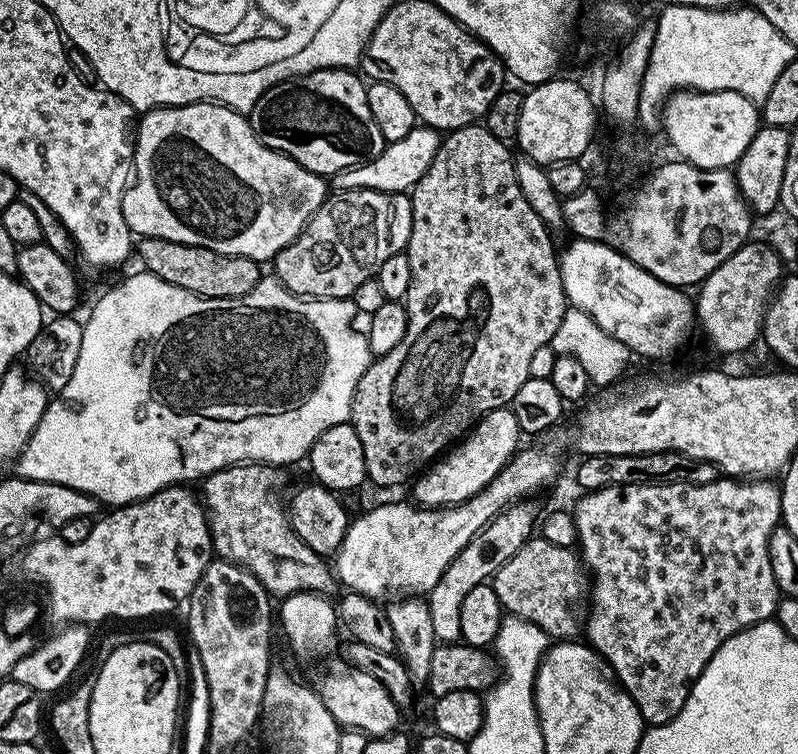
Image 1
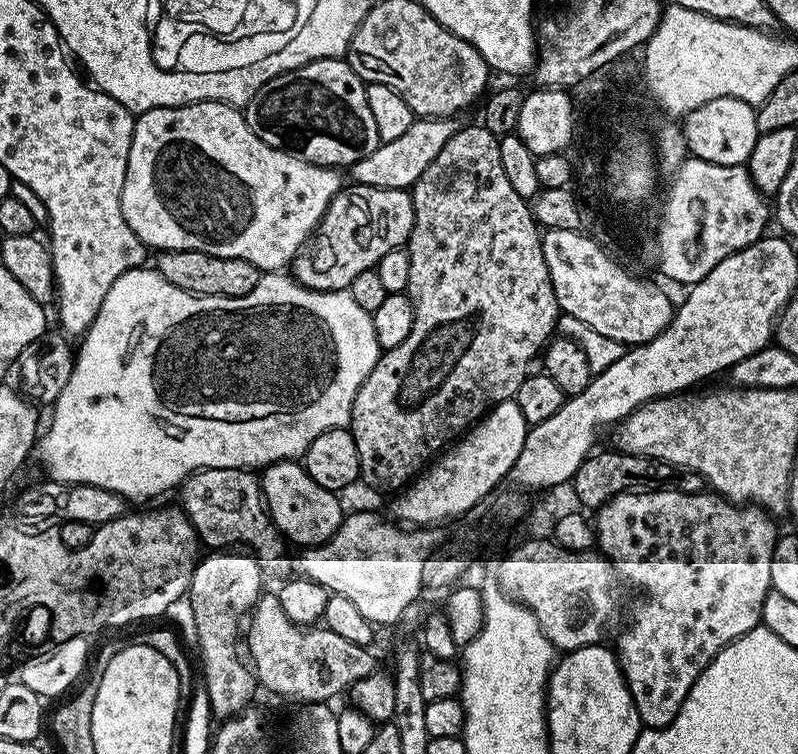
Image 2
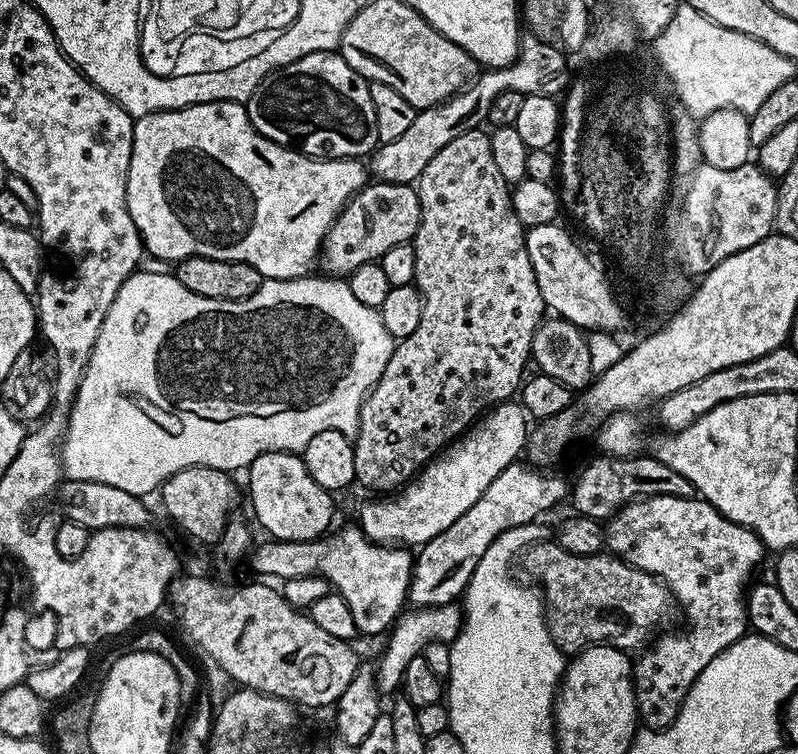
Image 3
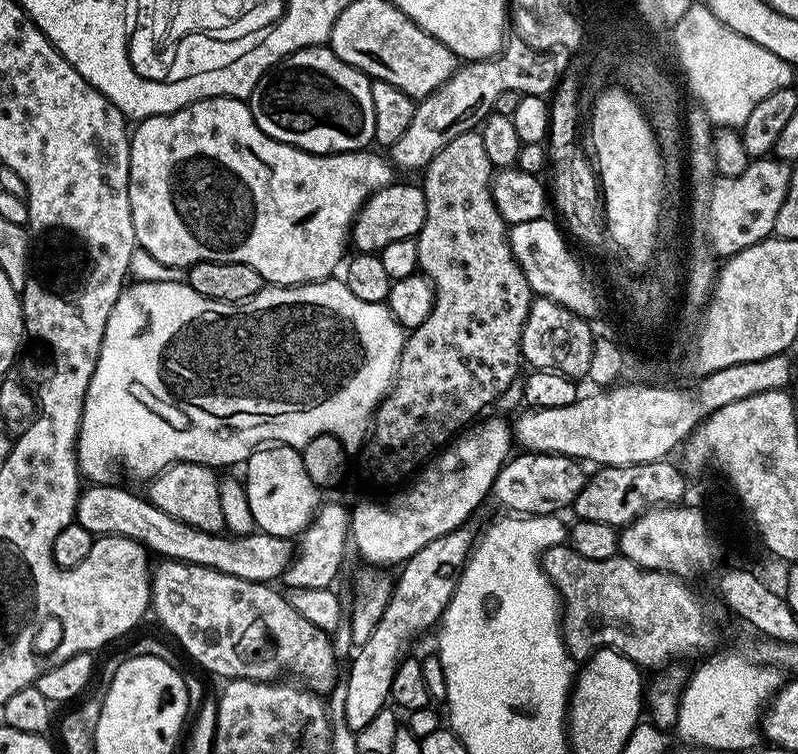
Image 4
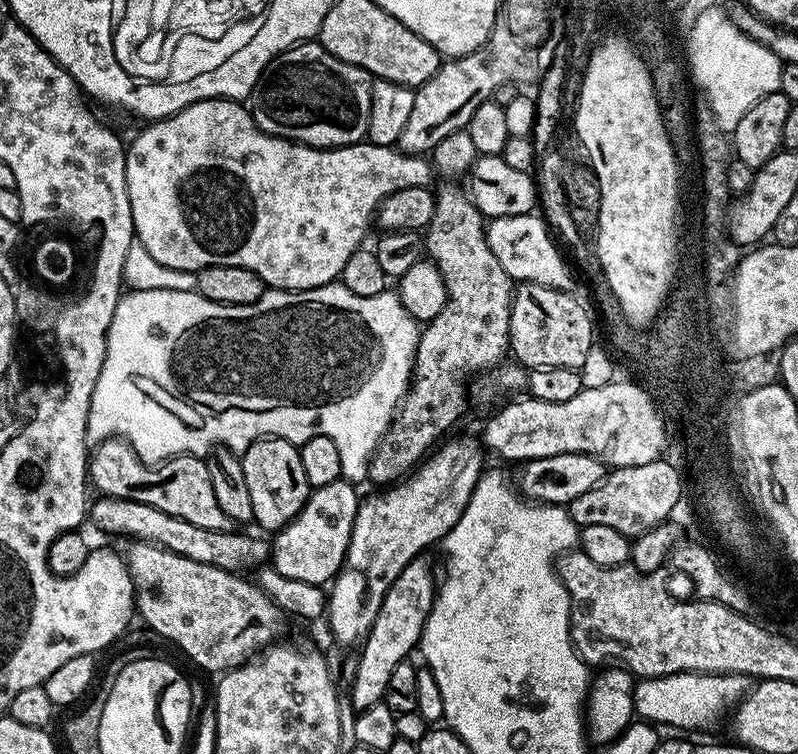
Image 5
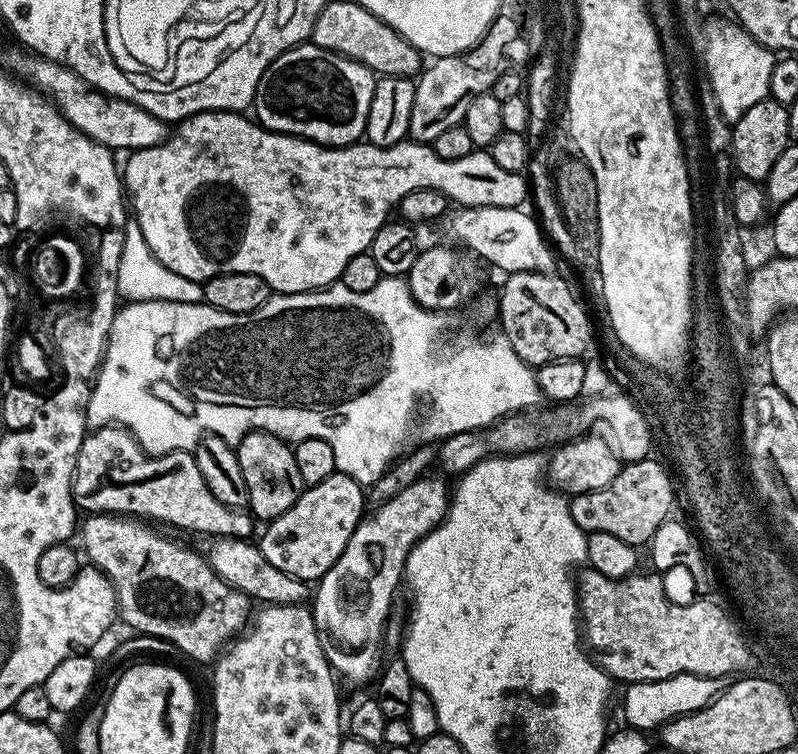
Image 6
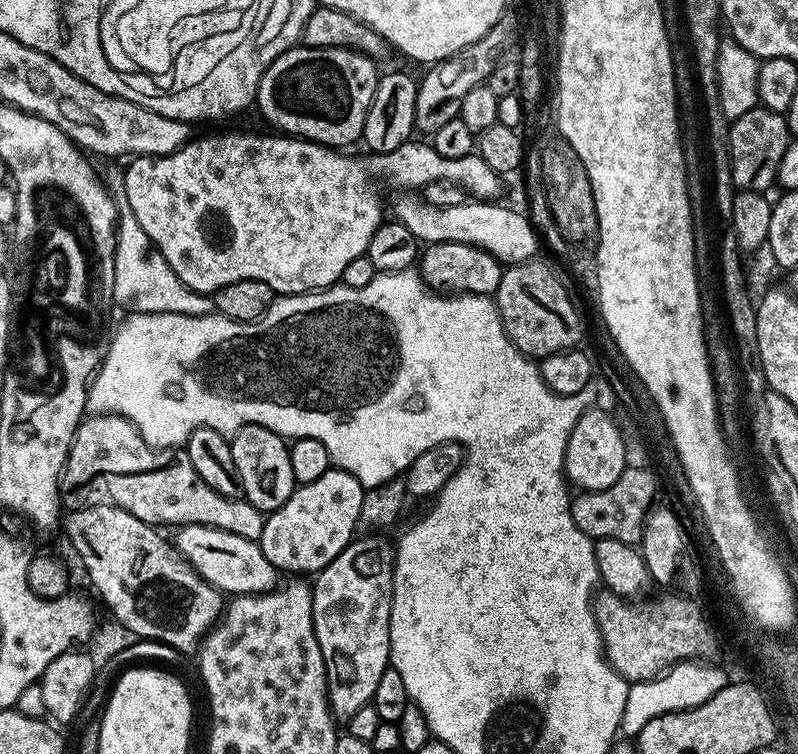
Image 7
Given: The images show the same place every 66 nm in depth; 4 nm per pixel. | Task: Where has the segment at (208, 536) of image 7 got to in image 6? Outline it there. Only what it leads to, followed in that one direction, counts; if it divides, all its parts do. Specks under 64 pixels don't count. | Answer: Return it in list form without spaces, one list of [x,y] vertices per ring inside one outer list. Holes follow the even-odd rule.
[[[217,536],[207,541],[206,559],[218,575],[230,586],[245,594],[253,601],[261,600],[261,605],[304,604],[309,599],[310,588],[307,583],[290,574],[270,566],[266,554],[251,539],[235,540],[233,536]]]

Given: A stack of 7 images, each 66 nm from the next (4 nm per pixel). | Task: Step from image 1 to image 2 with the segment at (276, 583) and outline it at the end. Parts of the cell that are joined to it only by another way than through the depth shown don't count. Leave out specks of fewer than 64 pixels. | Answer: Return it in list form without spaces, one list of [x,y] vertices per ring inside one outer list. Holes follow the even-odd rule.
[[[201,468],[185,478],[179,485],[179,492],[179,507],[194,526],[199,543],[203,547],[205,544],[205,549],[247,546],[265,569],[284,568],[290,564],[290,560],[284,557],[286,541],[272,524],[264,507],[264,497],[255,471],[247,468]]]

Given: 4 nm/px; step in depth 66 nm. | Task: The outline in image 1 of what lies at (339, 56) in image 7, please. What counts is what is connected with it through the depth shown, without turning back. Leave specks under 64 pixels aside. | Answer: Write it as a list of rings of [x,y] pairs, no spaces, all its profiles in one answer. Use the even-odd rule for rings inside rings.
[[[323,68],[275,84],[262,94],[262,98],[258,98],[258,102],[254,102],[250,113],[254,134],[267,148],[286,154],[306,170],[325,178],[378,158],[386,141],[382,138],[382,130],[378,130],[378,122],[374,122],[374,114],[370,114],[365,81],[359,75],[356,77],[356,74],[346,68]]]

